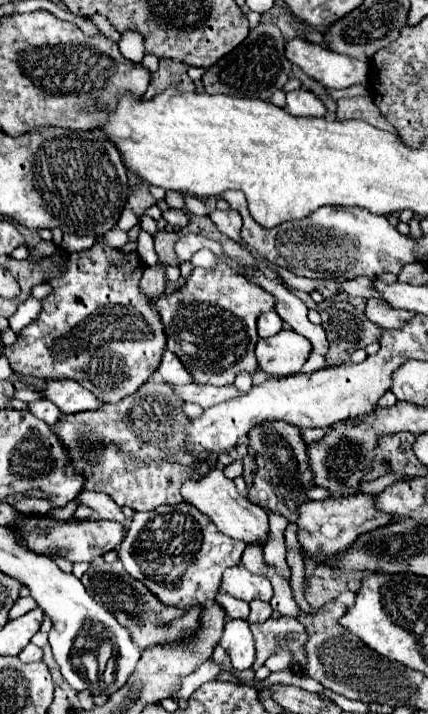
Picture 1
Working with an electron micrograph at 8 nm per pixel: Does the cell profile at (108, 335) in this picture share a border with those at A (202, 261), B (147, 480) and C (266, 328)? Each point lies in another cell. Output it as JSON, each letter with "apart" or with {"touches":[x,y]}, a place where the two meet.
{"A":"apart","B":{"touches":[140,385]},"C":"apart"}

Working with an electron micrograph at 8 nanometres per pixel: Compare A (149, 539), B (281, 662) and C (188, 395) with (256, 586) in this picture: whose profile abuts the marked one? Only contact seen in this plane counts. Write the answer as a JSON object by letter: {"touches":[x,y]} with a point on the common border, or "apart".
{"A":{"touches":[223,574]},"B":"apart","C":"apart"}

